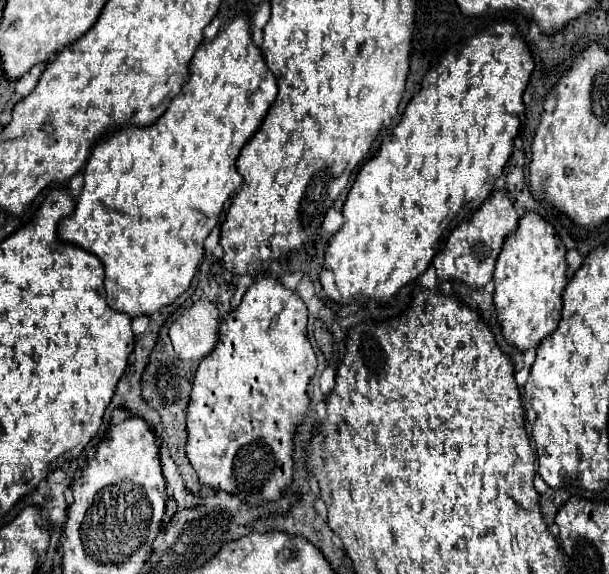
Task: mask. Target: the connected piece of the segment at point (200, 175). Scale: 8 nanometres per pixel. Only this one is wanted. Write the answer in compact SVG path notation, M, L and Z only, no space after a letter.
M239 16L223 32L219 32L211 42L203 42L197 48L197 52L195 52L195 56L193 56L193 60L189 64L189 80L185 82L181 92L171 100L167 112L153 126L149 126L149 128L123 128L123 130L115 132L113 136L107 136L103 142L97 144L97 148L93 150L93 156L85 164L85 170L83 170L85 186L83 186L83 190L81 190L77 202L75 202L75 210L59 226L59 240L67 242L67 244L73 244L73 246L79 246L79 248L95 254L101 260L101 264L105 268L107 302L109 302L109 306L113 310L125 312L131 318L153 316L155 312L159 312L161 308L171 304L177 296L181 296L189 288L189 284L191 284L191 280L193 280L193 276L197 272L197 266L199 266L199 262L203 258L203 240L219 224L219 216L221 216L221 212L225 208L225 202L243 184L243 176L237 172L237 166L235 166L237 156L239 156L241 148L247 144L247 140L251 140L253 134L259 130L259 126L261 126L261 122L263 122L263 118L267 114L267 108L273 104L275 96L277 96L275 76L269 72L269 68L265 66L261 50L255 48L253 40L251 40L251 30L249 30L247 18Z

